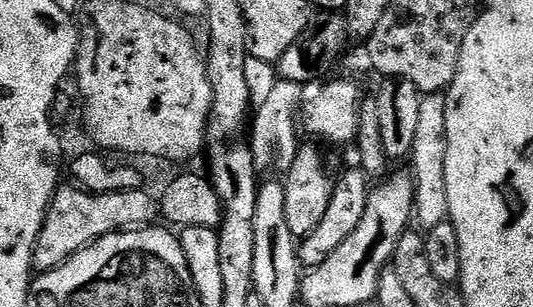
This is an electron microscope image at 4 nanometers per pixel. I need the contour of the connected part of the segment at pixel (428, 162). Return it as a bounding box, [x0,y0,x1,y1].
[411,93,449,229]

